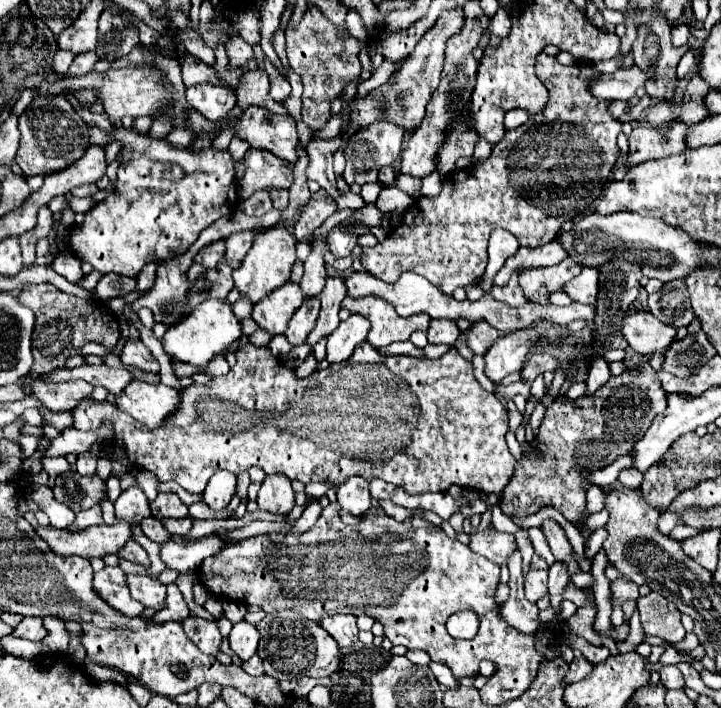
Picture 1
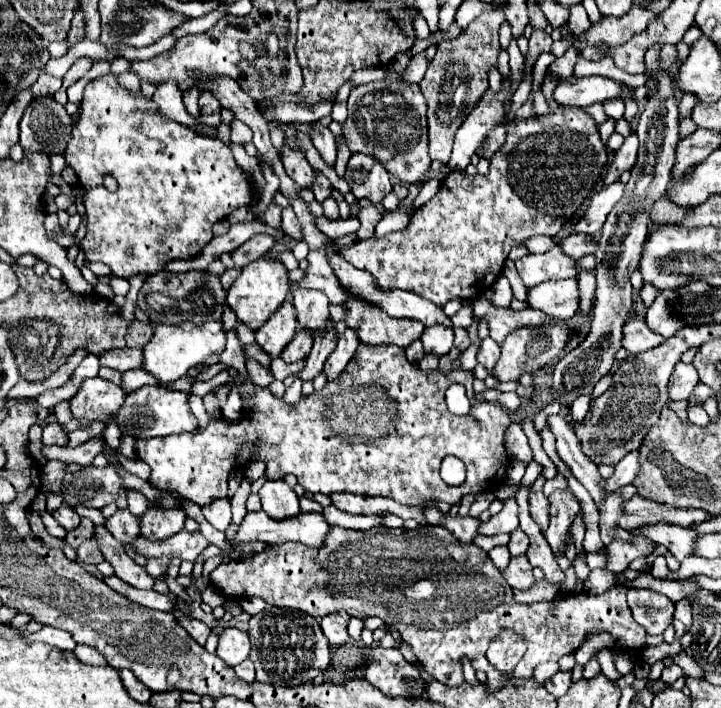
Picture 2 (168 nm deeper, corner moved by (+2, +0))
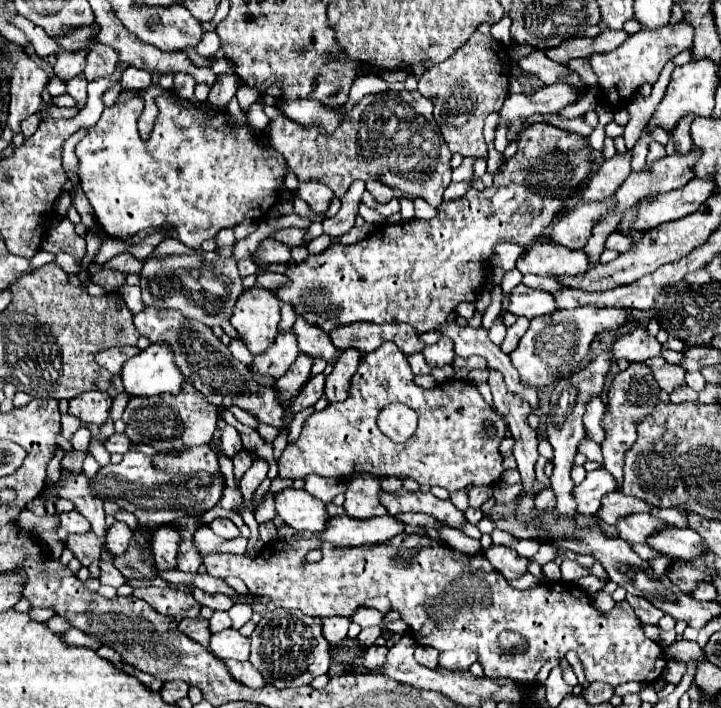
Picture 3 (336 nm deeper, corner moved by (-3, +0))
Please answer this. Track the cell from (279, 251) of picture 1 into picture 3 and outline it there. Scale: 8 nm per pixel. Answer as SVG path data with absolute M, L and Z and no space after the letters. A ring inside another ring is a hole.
M251 288L239 296L229 322L253 356L263 354L277 338L279 310L281 302L273 290Z

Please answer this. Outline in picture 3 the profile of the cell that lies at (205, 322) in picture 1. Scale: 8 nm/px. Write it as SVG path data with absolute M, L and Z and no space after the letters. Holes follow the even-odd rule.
M151 344L147 350L129 358L119 376L129 398L165 392L177 394L183 384L181 372L173 366L173 352L163 344Z

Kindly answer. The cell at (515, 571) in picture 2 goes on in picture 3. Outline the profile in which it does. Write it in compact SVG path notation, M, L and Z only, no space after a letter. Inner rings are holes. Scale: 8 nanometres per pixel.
M491 546L491 548L487 548L485 552L485 558L491 562L491 566L499 572L499 574L503 574L507 580L513 580L513 578L517 578L517 576L521 576L521 574L525 574L527 572L527 558L523 558L523 556L519 556L513 548L509 548L509 546Z

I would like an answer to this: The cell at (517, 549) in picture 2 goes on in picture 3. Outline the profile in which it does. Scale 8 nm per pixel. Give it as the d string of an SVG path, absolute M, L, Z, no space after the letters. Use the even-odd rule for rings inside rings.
M545 488L537 498L535 498L535 508L537 510L549 510L555 506L555 492L551 488Z

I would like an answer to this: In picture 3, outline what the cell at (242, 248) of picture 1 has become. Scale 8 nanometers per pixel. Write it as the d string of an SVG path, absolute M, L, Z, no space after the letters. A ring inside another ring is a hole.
M265 240L257 248L257 256L265 262L275 262L275 264L289 264L291 258L291 248L281 244L279 240Z

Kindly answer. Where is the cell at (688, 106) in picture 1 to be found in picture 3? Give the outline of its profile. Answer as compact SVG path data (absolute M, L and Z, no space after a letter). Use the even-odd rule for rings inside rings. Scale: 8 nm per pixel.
M689 114L689 118L685 118L685 122L681 122L681 126L677 126L673 138L675 138L675 152L685 154L691 150L691 122L693 122L693 114Z

